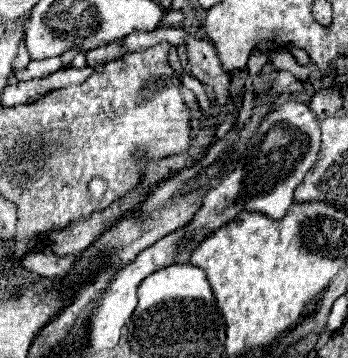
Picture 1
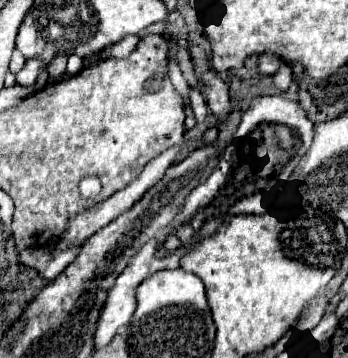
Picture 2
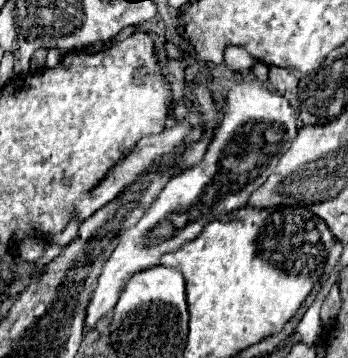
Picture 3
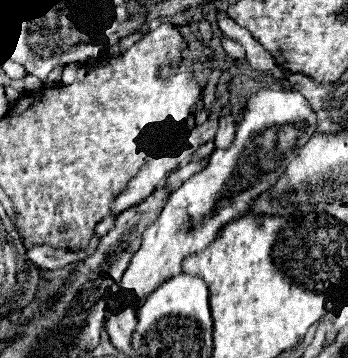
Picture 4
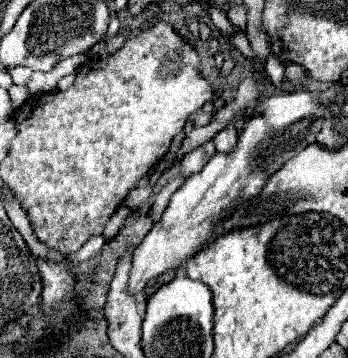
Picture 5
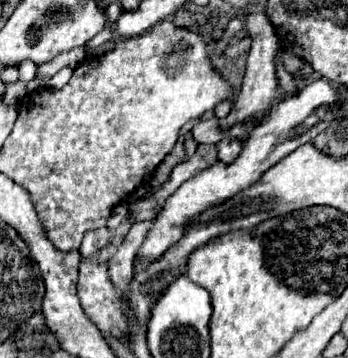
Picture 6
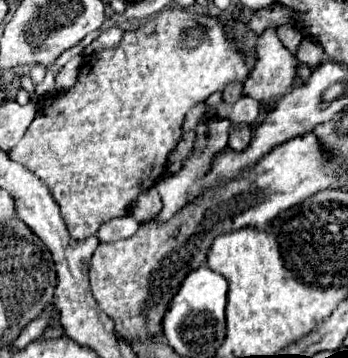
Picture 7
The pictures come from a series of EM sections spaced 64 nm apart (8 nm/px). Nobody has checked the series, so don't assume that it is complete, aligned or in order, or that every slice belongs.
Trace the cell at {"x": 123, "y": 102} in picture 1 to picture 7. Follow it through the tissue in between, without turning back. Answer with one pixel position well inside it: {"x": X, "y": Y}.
{"x": 100, "y": 146}

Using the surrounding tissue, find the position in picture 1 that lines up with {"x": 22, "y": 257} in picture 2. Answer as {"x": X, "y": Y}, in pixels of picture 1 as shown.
{"x": 31, "y": 260}

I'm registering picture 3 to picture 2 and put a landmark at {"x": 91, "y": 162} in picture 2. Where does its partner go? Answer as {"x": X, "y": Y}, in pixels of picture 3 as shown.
{"x": 67, "y": 156}

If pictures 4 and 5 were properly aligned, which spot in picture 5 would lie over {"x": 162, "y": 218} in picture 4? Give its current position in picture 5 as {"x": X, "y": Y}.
{"x": 162, "y": 223}

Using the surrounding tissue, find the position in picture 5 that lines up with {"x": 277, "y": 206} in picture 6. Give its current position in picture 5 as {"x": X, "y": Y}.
{"x": 278, "y": 211}

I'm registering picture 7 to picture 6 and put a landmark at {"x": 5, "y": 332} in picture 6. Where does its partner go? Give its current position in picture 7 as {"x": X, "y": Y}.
{"x": 15, "y": 324}

